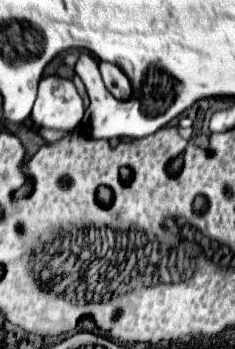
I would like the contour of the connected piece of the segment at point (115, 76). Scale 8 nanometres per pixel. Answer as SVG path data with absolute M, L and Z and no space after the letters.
M99 63L99 71L105 81L105 87L109 89L109 93L113 97L117 97L119 101L125 101L131 97L131 83L129 83L127 75L123 75L123 71L119 71L119 67L115 67L111 63Z

